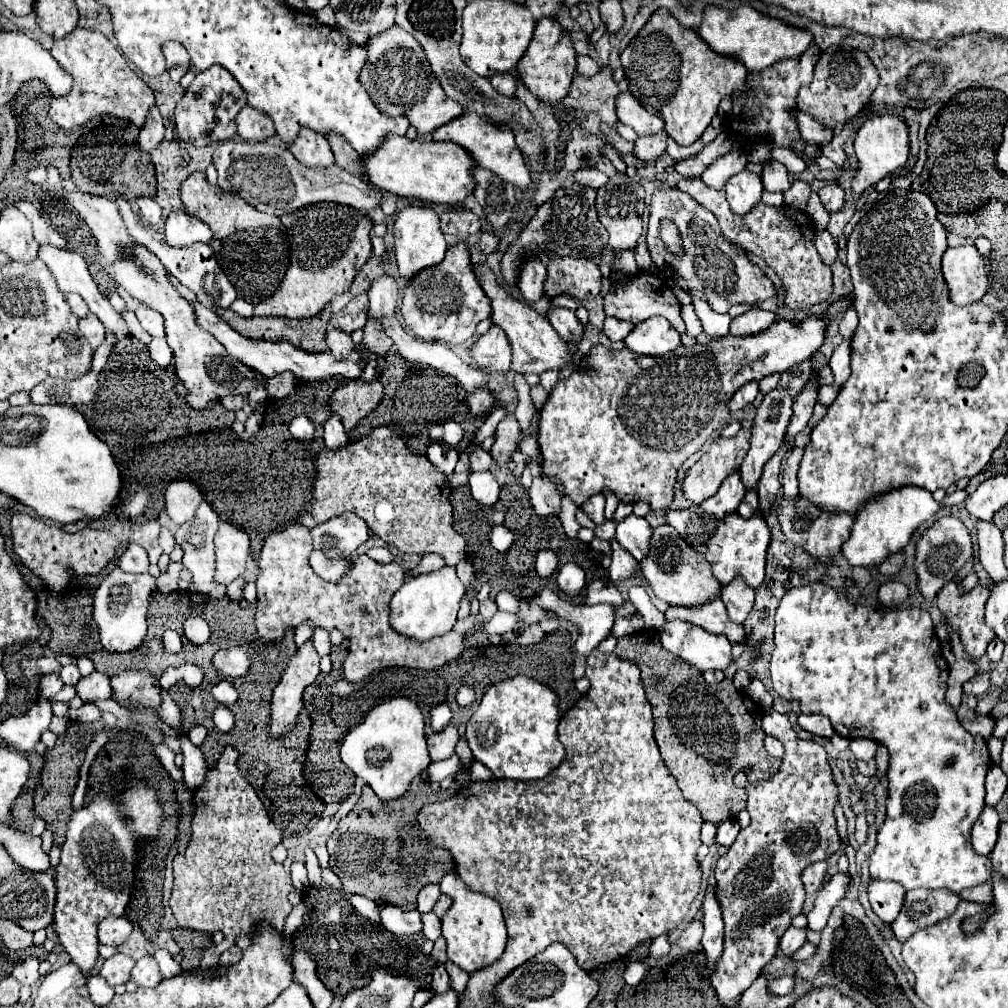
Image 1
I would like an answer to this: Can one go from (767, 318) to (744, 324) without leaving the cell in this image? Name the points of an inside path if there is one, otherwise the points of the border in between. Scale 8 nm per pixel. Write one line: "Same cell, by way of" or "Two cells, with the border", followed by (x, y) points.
Same cell, by way of (755, 325)

